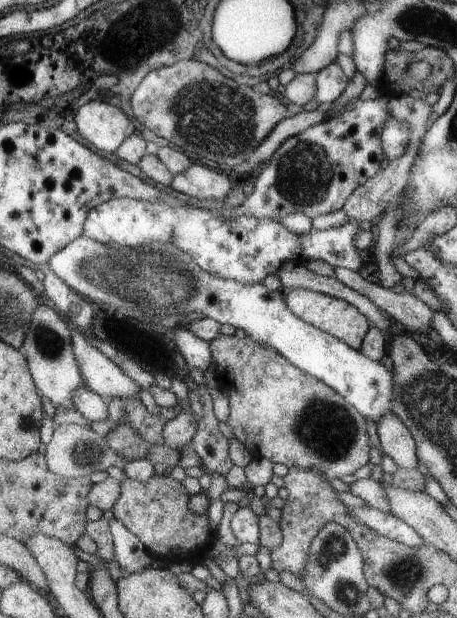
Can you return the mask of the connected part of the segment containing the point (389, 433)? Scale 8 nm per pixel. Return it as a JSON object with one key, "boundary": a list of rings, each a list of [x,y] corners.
{"boundary":[[[390,409],[377,422],[376,433],[382,453],[389,456],[399,468],[417,468],[418,458],[413,437]]]}

